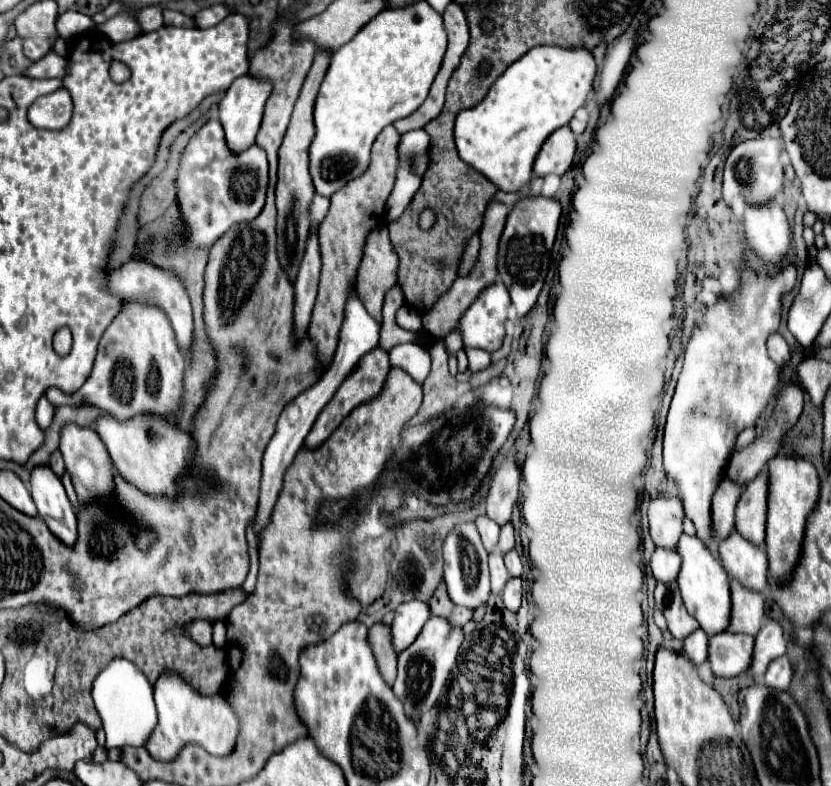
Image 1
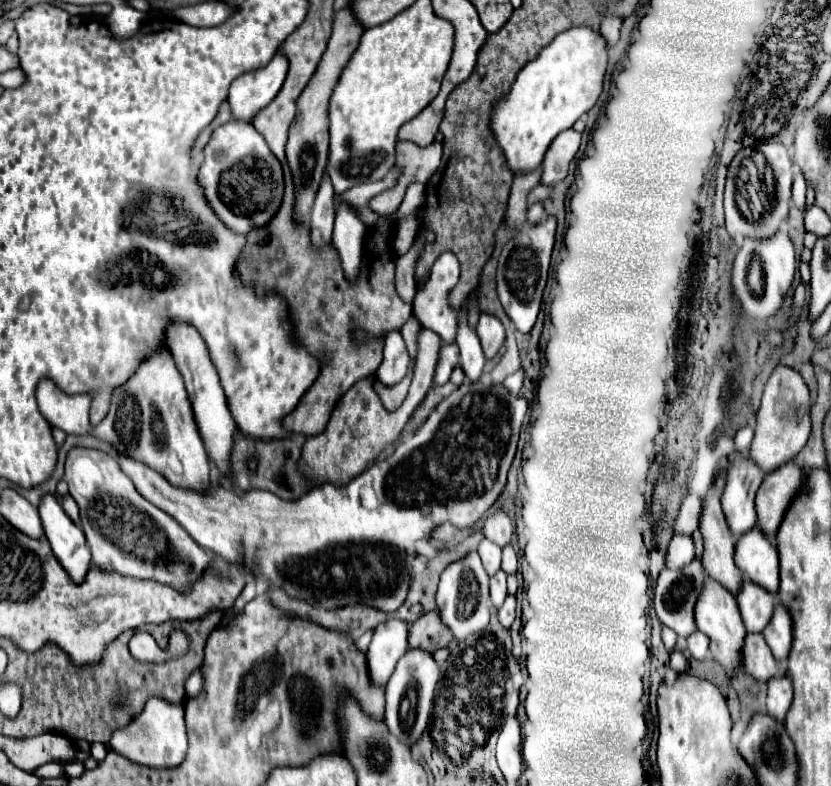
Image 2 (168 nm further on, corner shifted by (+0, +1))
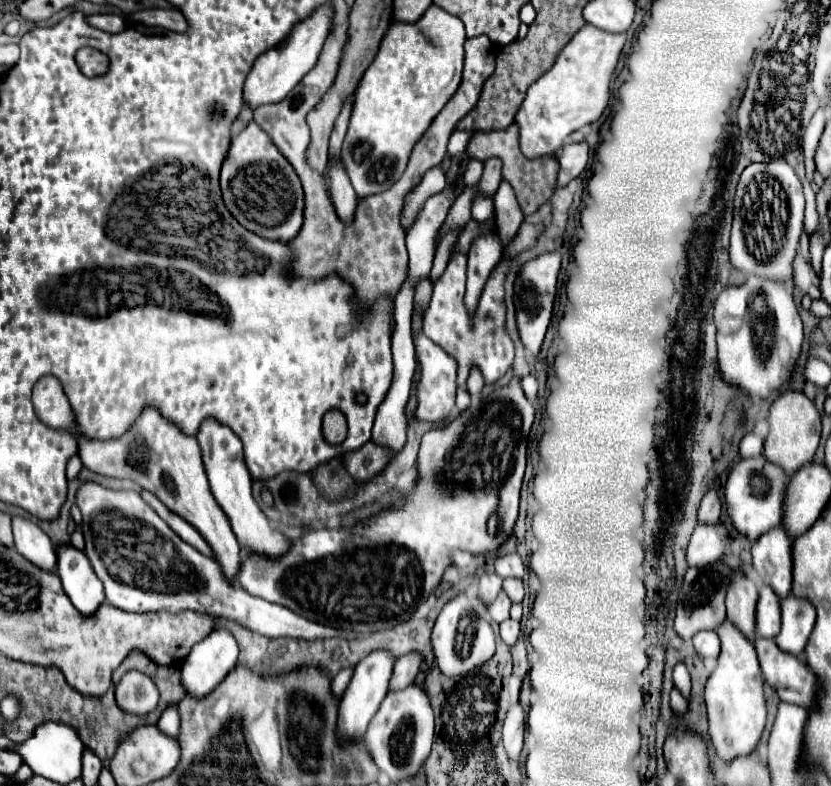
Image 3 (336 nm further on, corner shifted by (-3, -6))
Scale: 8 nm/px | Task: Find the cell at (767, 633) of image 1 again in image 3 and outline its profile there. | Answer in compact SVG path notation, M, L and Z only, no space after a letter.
M787 597L781 601L781 633L775 637L779 649L799 657L815 625L815 607L807 599Z

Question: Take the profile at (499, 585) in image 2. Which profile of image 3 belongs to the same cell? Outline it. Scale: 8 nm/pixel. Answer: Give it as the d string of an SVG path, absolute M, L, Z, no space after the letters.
M501 591L501 593L497 595L497 599L489 605L489 613L491 613L493 621L497 621L497 623L505 621L505 619L509 617L509 607L511 607L511 601L509 601L507 593Z

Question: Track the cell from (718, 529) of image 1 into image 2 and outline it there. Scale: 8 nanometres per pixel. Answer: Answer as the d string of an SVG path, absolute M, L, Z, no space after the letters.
M752 460L734 462L726 472L722 510L734 536L742 536L756 526L754 498L764 480L764 472Z

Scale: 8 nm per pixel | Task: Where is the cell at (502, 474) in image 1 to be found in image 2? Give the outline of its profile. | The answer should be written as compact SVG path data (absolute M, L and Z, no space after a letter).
M506 512L494 514L484 524L484 538L488 538L490 542L496 542L500 548L510 544L512 532L514 532L514 526L512 526L512 520Z

